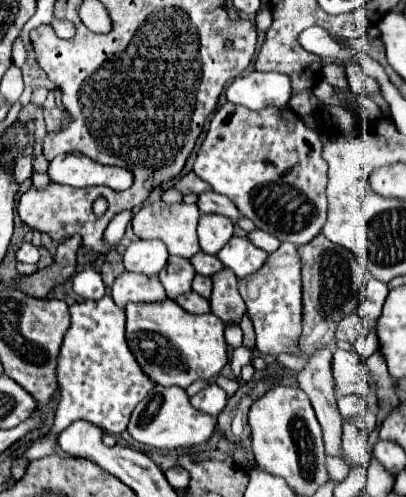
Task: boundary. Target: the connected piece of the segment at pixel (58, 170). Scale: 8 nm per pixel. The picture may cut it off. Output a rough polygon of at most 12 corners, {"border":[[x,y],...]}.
{"border":[[82,154],[56,156],[48,176],[74,188],[126,190],[128,168],[102,166]]}

